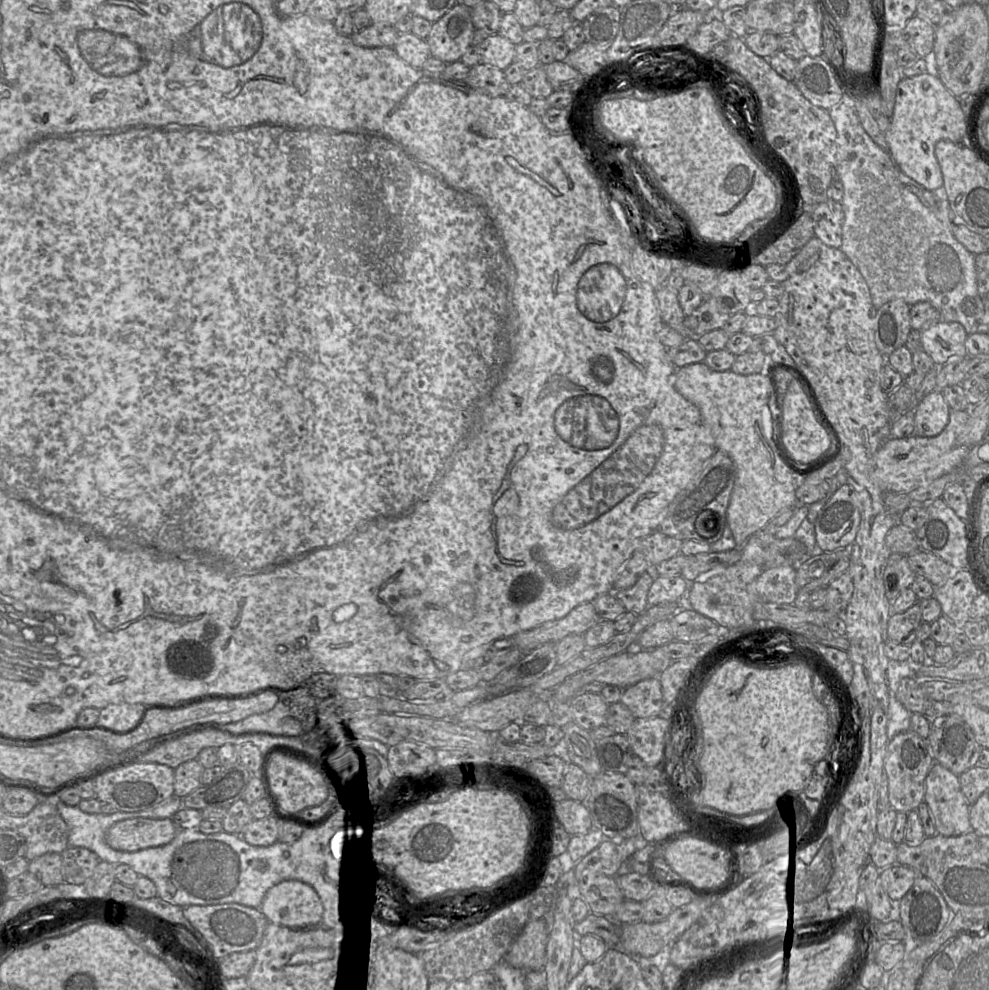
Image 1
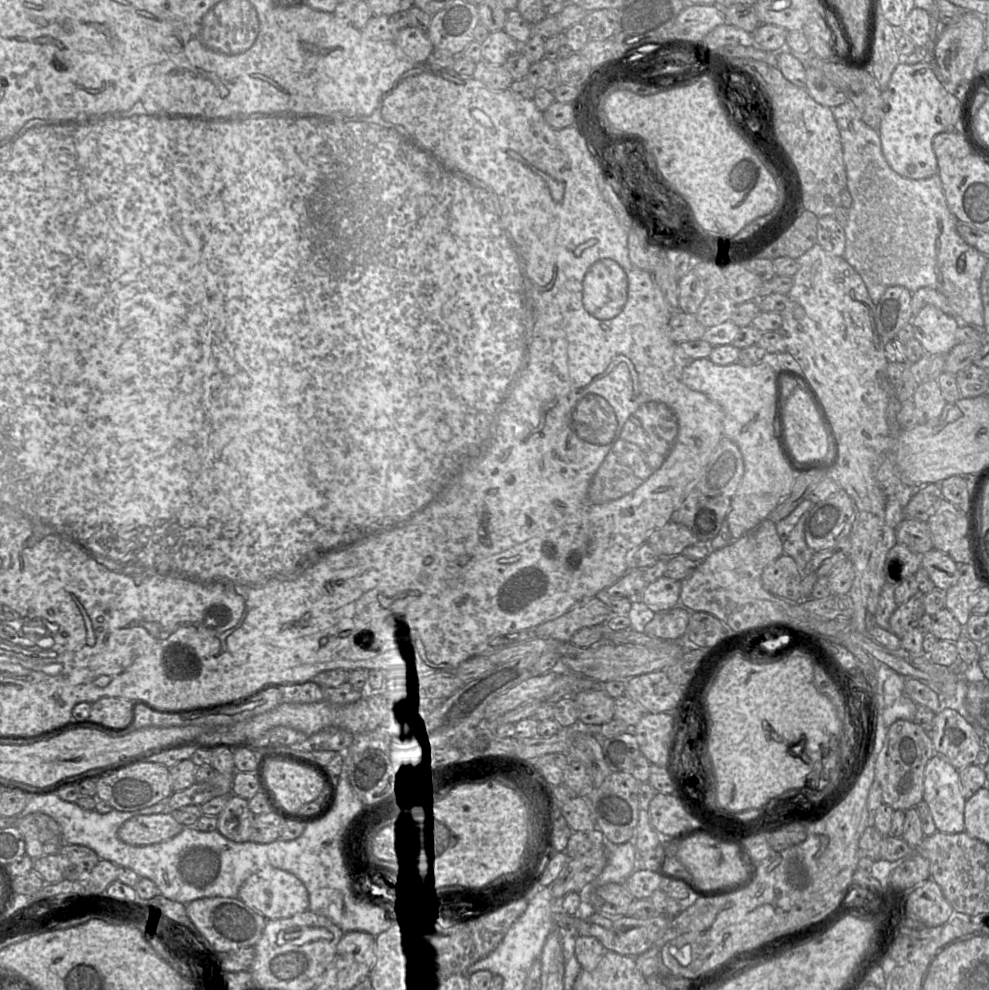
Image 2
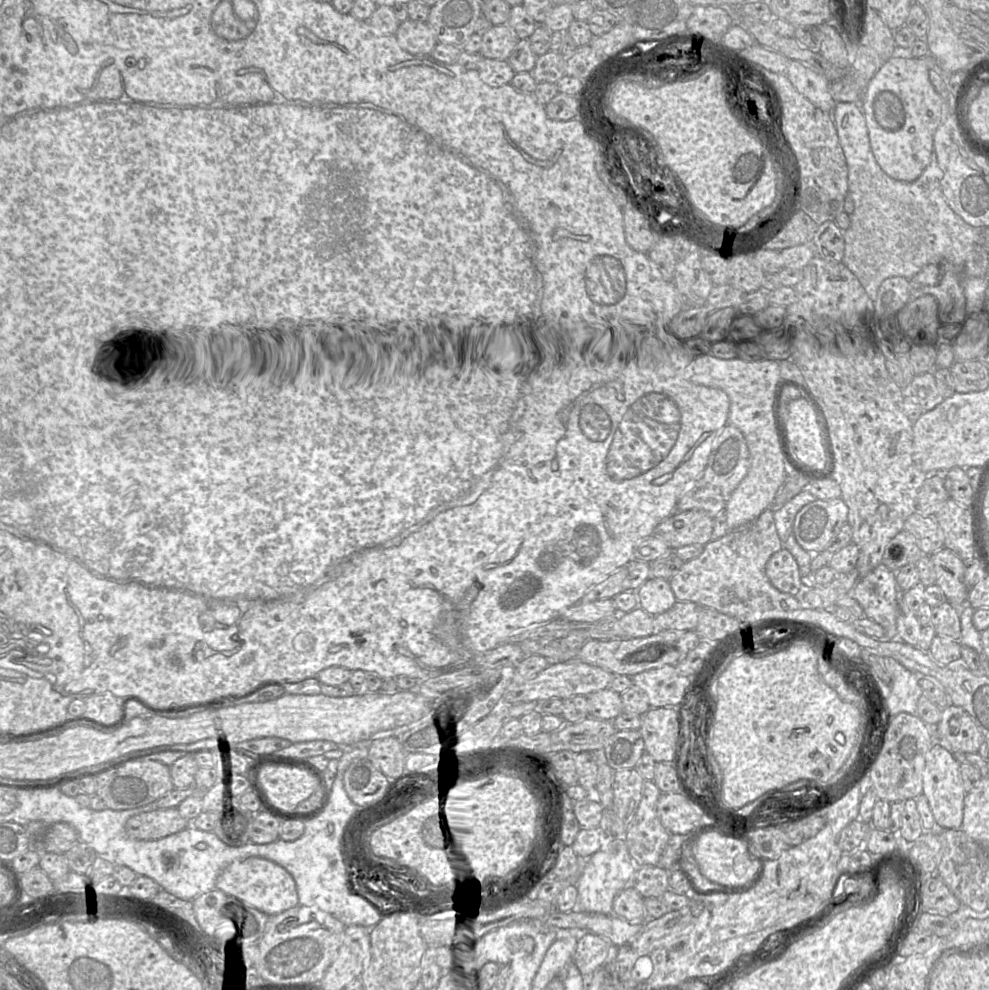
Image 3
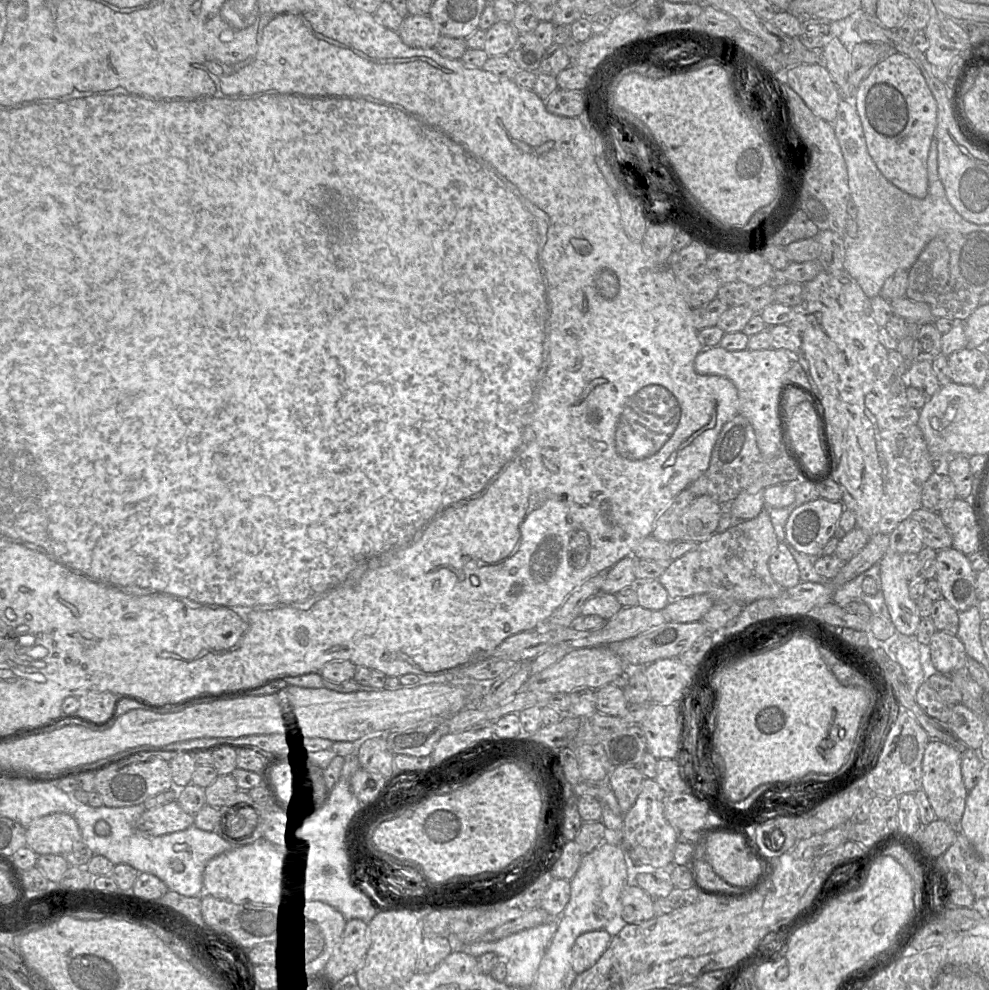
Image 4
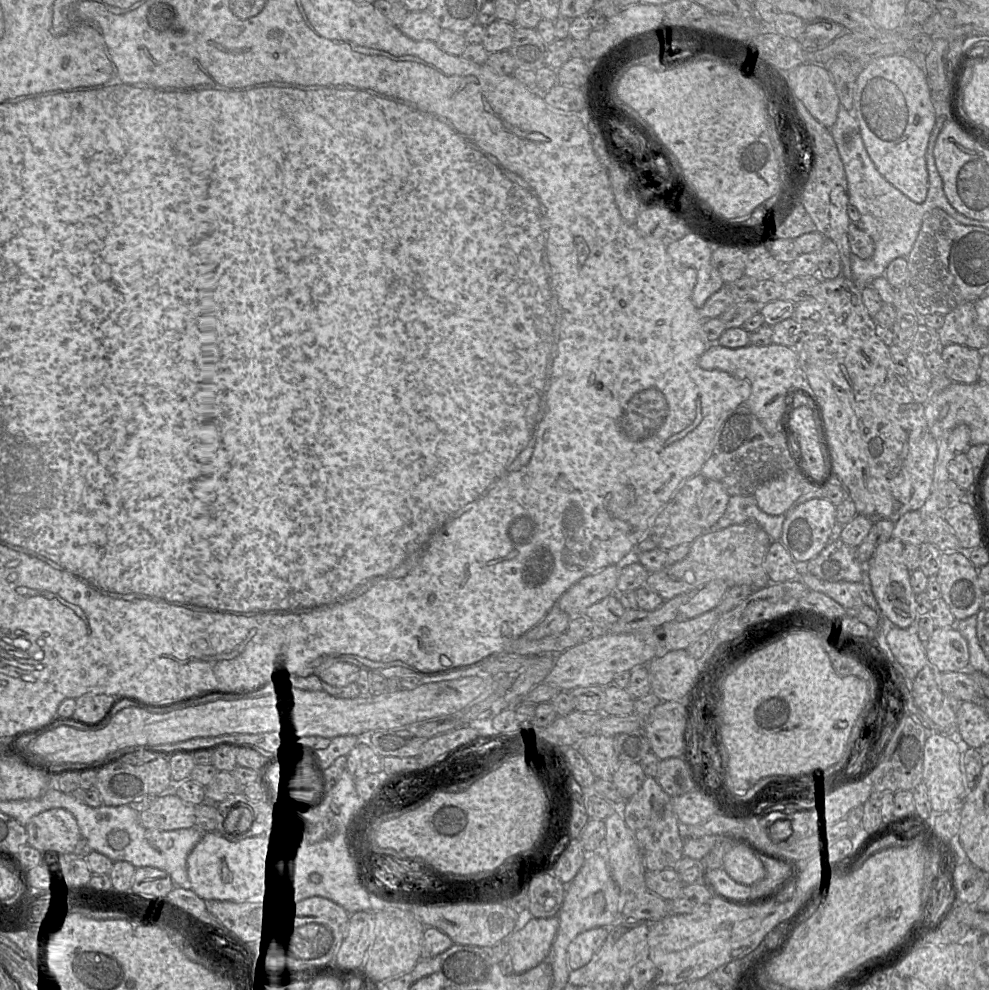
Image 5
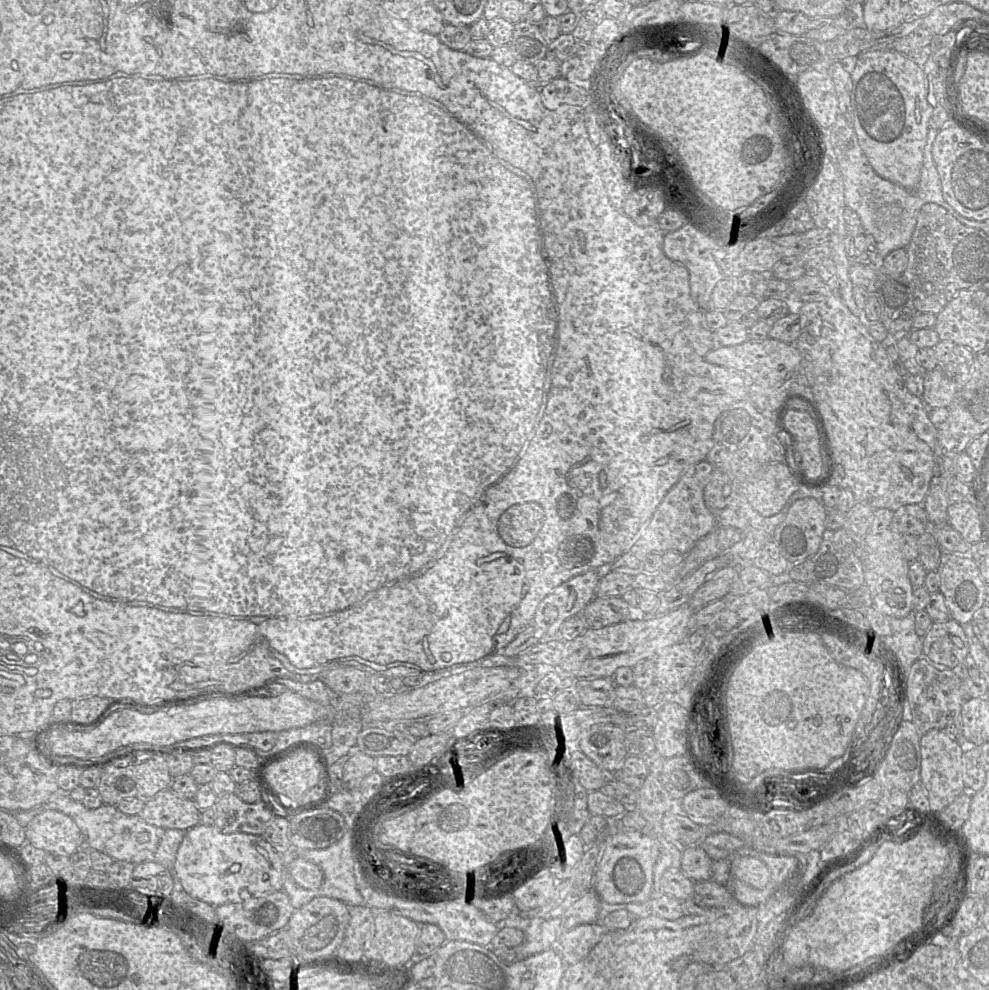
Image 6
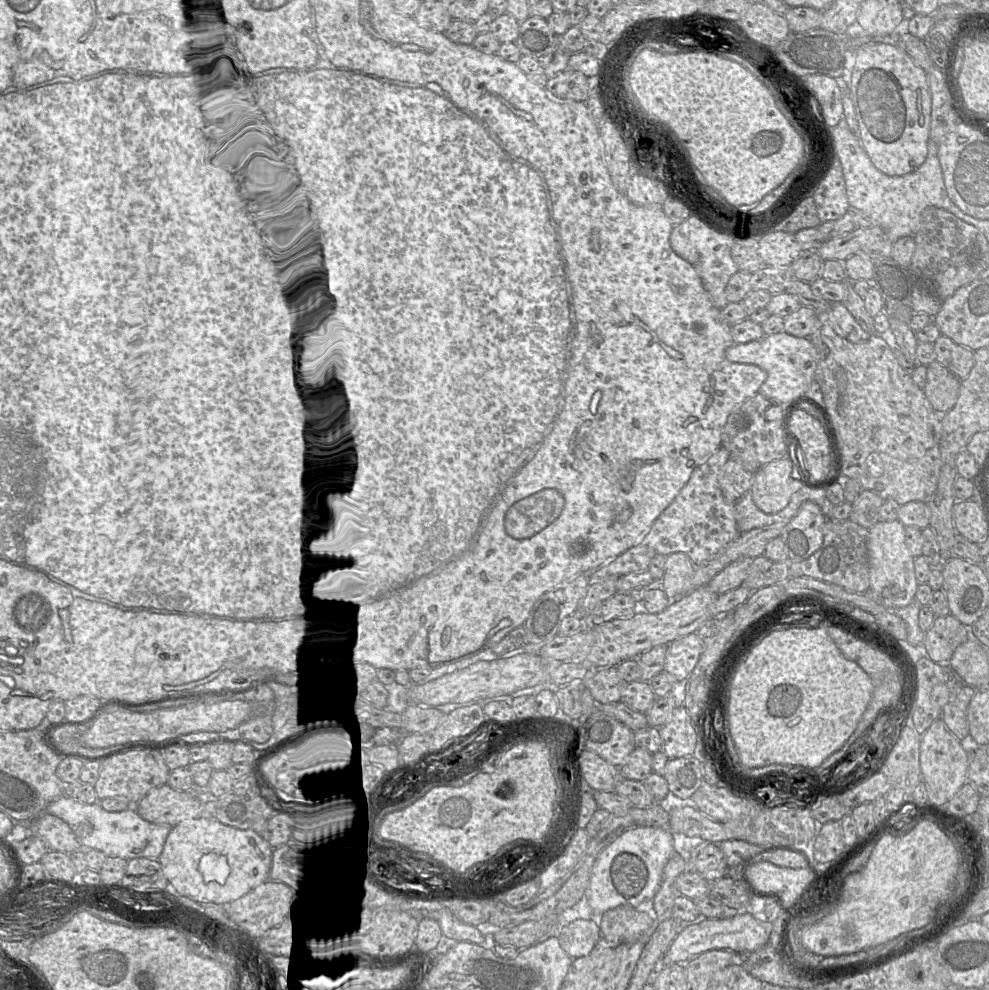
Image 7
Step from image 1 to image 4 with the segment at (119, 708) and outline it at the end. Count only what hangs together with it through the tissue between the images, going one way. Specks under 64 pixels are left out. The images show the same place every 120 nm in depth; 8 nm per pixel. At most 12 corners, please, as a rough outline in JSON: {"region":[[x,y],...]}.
{"region":[[88,692],[77,715],[96,723],[115,717],[121,695]]}

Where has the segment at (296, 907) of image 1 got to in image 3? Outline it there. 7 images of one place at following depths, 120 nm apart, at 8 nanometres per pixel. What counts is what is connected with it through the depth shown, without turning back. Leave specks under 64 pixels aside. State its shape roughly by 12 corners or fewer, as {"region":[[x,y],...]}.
{"region":[[259,857],[234,861],[215,889],[269,915],[298,905],[296,884]]}

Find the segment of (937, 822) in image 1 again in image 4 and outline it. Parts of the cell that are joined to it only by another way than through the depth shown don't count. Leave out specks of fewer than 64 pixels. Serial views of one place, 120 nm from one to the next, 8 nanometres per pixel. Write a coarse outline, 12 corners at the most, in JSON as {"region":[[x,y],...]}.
{"region":[[929,740],[922,789],[939,820],[959,825],[962,756]]}

